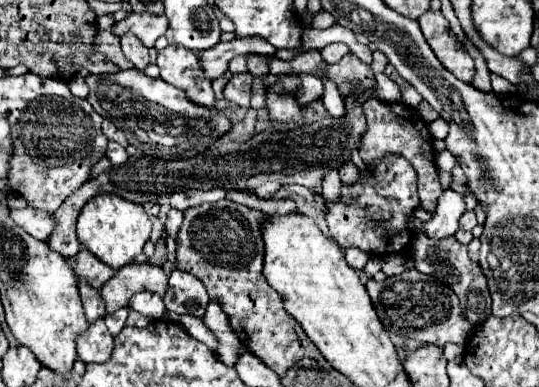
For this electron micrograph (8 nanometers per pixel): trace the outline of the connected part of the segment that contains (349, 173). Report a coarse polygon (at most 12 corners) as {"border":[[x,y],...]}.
{"border":[[350,158],[338,171],[340,179],[352,183],[358,177],[358,167]]}

